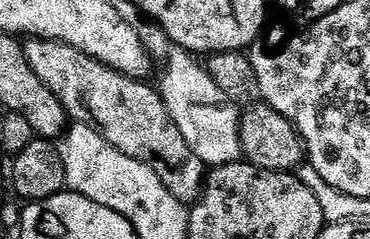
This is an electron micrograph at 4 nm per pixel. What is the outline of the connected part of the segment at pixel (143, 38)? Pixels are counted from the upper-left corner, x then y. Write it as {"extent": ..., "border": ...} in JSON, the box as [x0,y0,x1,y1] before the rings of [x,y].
{"extent":[139,27,242,169],"border":[[[148,27],[140,29],[139,40],[148,59],[154,65],[161,64],[161,77],[155,80],[155,84],[165,103],[167,114],[173,120],[183,142],[193,152],[193,157],[210,169],[238,163],[242,159],[238,105],[230,104],[221,95],[208,71],[202,65],[200,68],[196,64],[198,61],[190,53],[171,42],[160,28]]]}

